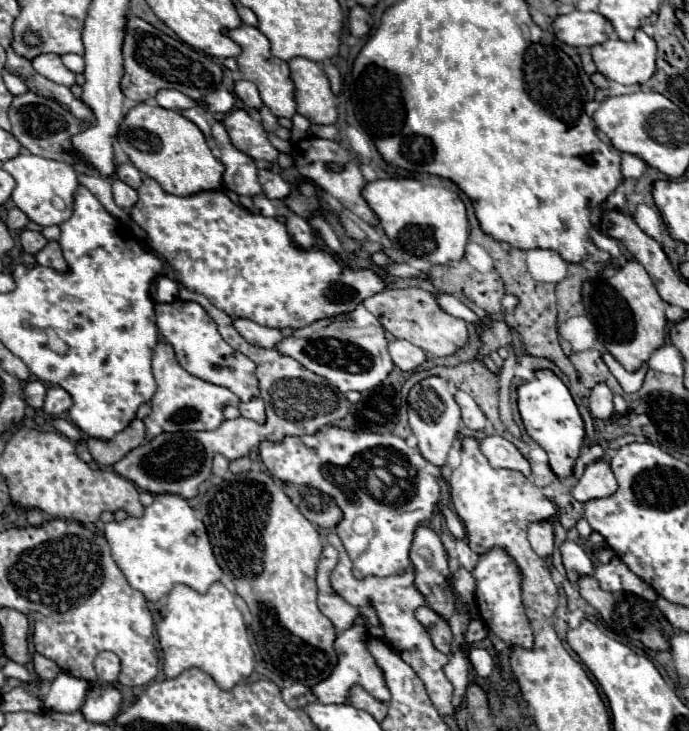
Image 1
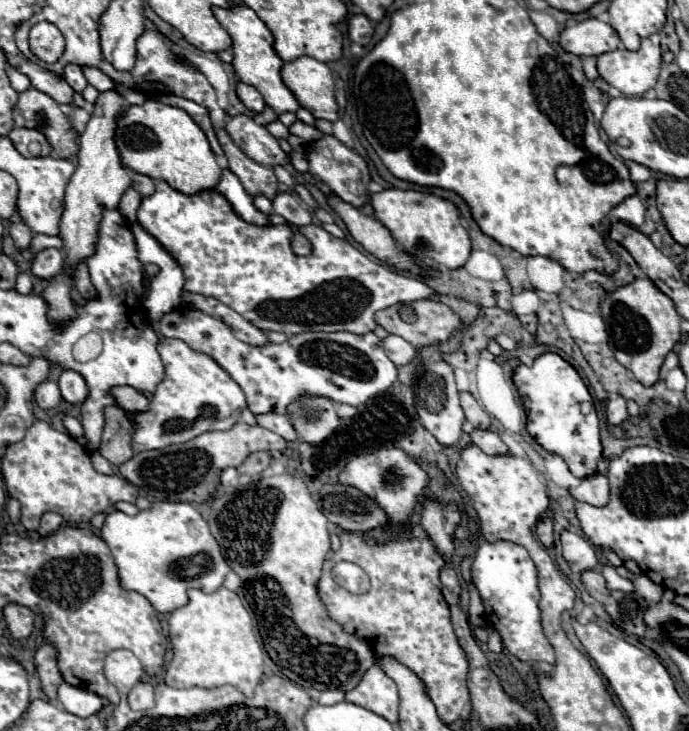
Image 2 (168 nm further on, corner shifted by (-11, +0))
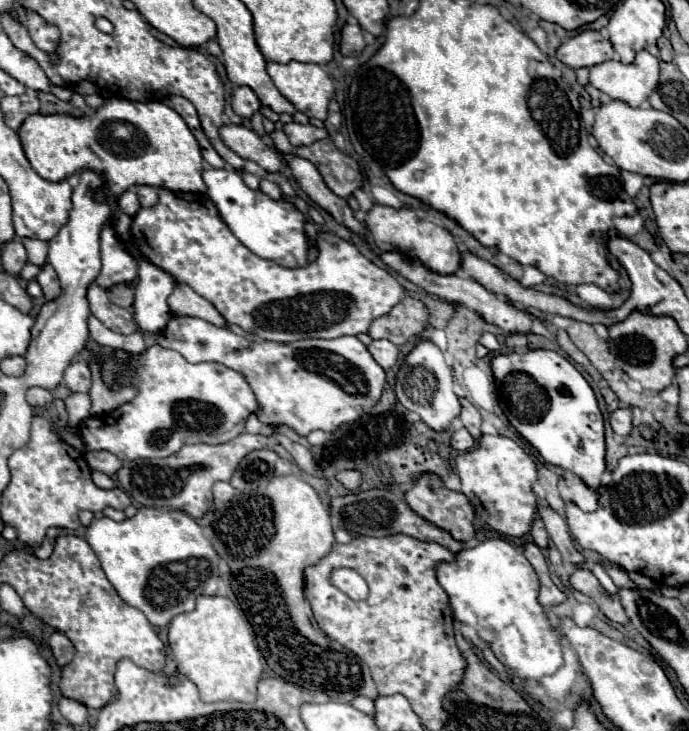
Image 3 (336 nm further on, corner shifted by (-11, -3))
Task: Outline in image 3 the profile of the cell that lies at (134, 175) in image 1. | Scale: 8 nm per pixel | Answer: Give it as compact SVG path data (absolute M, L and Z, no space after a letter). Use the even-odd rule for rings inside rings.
M131 186L139 196L141 206L153 206L157 202L157 188L153 186Z

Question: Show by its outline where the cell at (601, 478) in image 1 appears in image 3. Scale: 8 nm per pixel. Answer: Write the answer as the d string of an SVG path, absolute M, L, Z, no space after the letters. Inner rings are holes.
M559 482L559 494L563 500L575 502L585 512L595 512L599 508L599 494L585 486L583 482L565 486L565 482Z

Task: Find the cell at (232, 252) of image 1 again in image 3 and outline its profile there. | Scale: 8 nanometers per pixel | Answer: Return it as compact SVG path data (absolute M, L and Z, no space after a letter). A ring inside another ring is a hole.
M159 188L159 202L153 206L153 212L139 212L131 228L141 256L169 272L177 282L189 284L199 296L207 298L229 324L237 324L263 340L295 342L301 338L357 336L367 332L375 318L387 314L405 296L405 288L387 270L375 266L351 242L331 232L319 232L319 256L303 268L285 268L273 260L259 258L235 238L207 194Z

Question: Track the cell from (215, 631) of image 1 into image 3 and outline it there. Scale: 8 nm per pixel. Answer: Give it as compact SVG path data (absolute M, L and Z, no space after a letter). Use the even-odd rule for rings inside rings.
M199 596L197 608L193 612L179 614L169 624L169 646L177 662L177 674L189 678L201 694L203 702L251 702L257 696L257 682L261 678L261 652L255 644L255 632L243 616L243 610L227 596Z

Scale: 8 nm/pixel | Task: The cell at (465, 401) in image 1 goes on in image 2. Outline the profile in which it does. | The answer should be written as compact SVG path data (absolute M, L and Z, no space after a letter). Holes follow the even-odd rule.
M461 393L461 407L465 411L465 417L467 421L477 427L477 429L489 429L491 425L491 417L489 413L473 399L471 393Z

